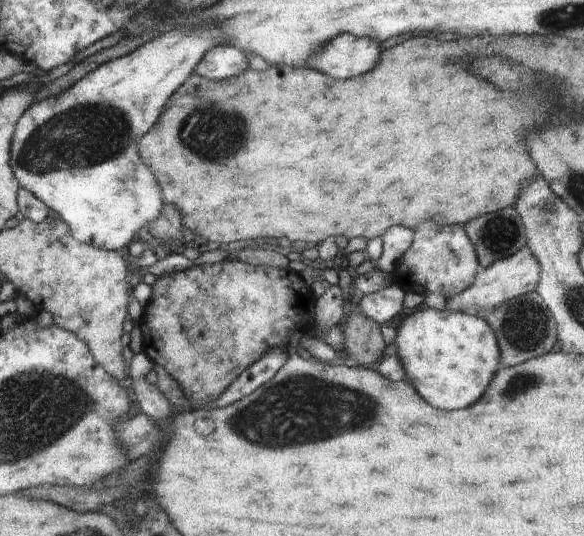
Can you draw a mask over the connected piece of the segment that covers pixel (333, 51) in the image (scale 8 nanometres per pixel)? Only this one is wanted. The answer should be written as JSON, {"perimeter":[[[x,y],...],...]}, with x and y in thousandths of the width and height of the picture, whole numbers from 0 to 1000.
{"perimeter":[[[584,63],[560,80],[546,101],[531,123],[586,149],[634,134],[651,112],[651,90],[635,65]]]}

